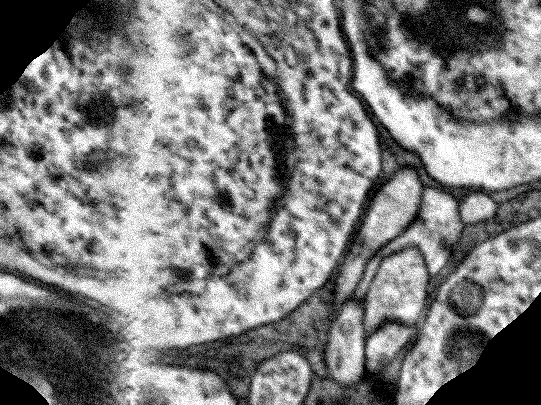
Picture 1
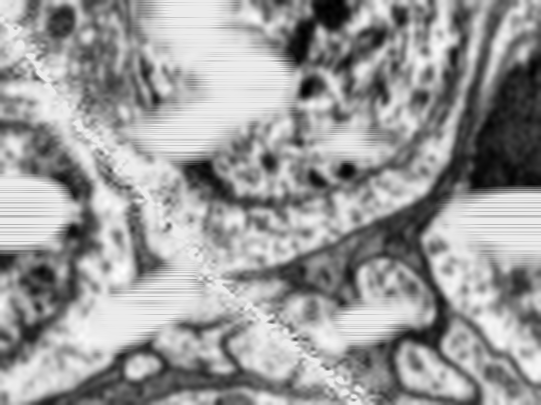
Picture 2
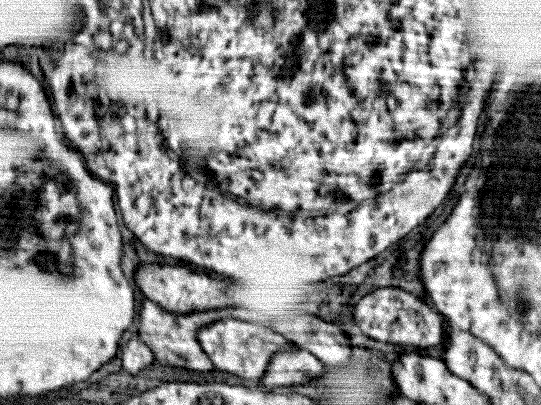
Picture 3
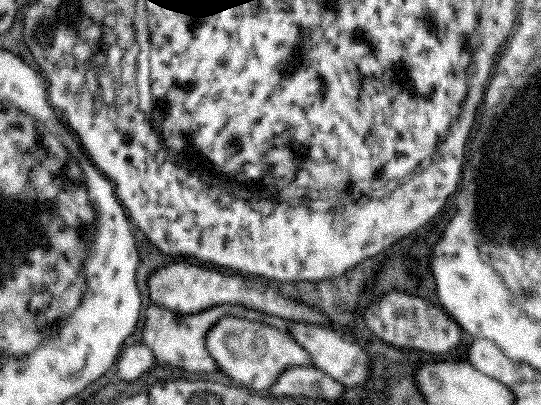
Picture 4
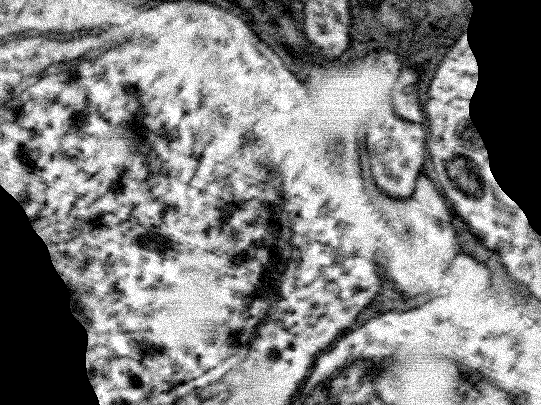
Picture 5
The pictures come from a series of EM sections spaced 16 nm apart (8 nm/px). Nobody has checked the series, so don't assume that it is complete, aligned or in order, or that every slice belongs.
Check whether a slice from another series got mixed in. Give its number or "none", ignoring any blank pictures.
none

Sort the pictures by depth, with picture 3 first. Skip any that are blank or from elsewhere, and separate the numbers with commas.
3, 2, 1, 4, 5

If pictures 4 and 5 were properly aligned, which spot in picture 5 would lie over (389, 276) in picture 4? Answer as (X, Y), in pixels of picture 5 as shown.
(293, 39)

